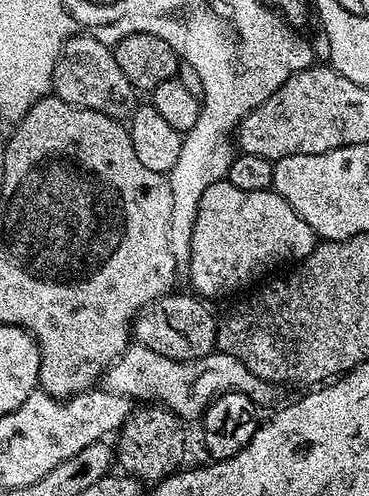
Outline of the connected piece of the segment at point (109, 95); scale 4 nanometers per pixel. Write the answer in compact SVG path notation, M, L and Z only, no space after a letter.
M70 35L63 45L53 70L53 91L72 107L95 109L112 119L128 120L139 105L139 92L127 81L110 44L93 35Z

